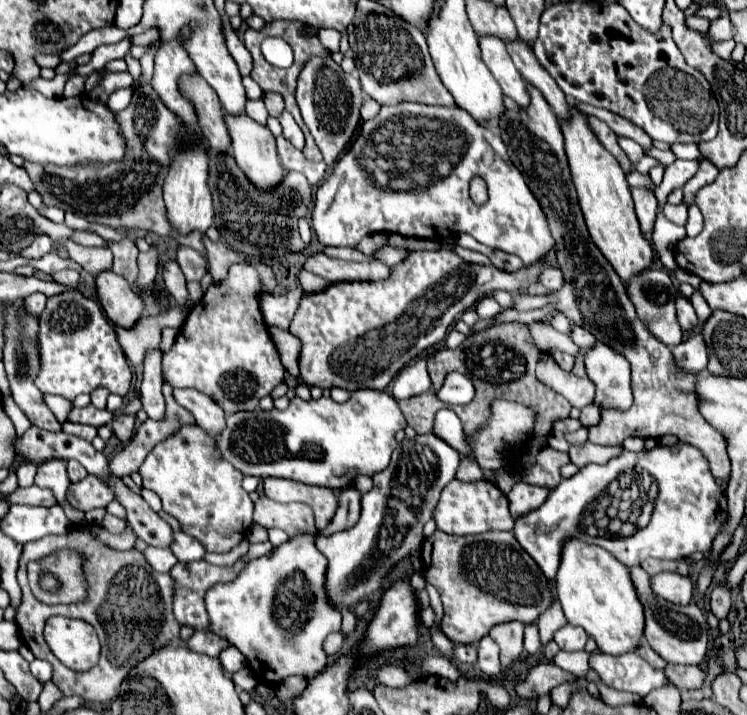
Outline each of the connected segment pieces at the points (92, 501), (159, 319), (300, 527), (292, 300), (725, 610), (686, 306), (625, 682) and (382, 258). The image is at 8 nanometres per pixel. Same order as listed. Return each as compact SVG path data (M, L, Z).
M91 474L85 480L69 486L67 490L67 504L81 512L87 512L93 508L105 508L111 500L113 500L113 494L109 492L109 488Z
M175 306L159 314L159 316L143 316L135 322L135 328L121 328L115 326L117 342L121 344L125 356L133 366L139 366L143 362L145 350L147 348L159 348L161 342L161 330L171 326L171 328L181 328L183 314L181 307Z
M261 496L255 502L253 522L263 528L281 528L289 536L315 532L313 512L307 504L279 504L267 496Z
M301 287L277 296L262 294L259 297L259 304L265 324L267 326L275 324L275 326L281 326L281 328L289 328L289 322L291 322L293 314L297 312L299 300L301 300L303 294Z
M717 584L711 592L711 600L709 600L709 608L713 610L713 614L717 618L725 618L729 614L731 608L731 590L727 588L727 584Z
M679 296L675 300L675 306L677 306L677 320L679 320L681 330L693 330L699 322L697 322L697 314L695 314L691 302L687 298Z
M625 652L623 656L593 654L589 658L589 666L607 686L639 696L647 696L647 692L663 688L663 684L667 684L665 674L661 670L651 668L637 652Z
M385 244L383 248L379 248L379 252L377 252L377 254L373 254L373 258L377 258L379 262L383 262L383 264L387 264L387 266L399 264L405 256L407 256L407 252L405 252L405 250L391 248L391 246L387 246L387 244Z

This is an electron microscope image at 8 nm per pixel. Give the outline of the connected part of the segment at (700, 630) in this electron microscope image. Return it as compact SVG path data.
M635 566L633 570L629 570L629 574L631 574L633 586L637 590L639 602L643 604L643 612L645 612L643 636L645 636L647 644L667 662L701 664L709 650L707 616L695 604L691 604L691 608L687 608L687 606L671 604L671 602L655 596L655 592L651 592L651 576L641 566Z

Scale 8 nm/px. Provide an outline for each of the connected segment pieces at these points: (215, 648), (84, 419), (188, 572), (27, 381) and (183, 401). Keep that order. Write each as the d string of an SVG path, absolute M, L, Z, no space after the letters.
M195 632L195 634L189 638L187 646L189 646L191 650L203 652L203 654L207 654L207 656L219 656L225 648L229 648L227 640L219 640L213 632Z
M85 406L85 408L73 408L69 412L69 422L79 422L79 424L89 424L89 426L103 426L103 424L109 424L113 418L113 414L109 410L97 410L95 406Z
M261 542L261 544L251 544L249 552L243 554L233 566L213 566L205 560L199 560L199 562L191 562L191 564L175 564L171 568L171 578L173 578L173 588L175 588L175 596L173 596L173 614L175 614L175 620L181 624L181 626L191 626L193 630L209 630L211 626L211 620L207 616L207 610L205 610L205 604L203 604L203 596L207 594L207 588L213 588L215 584L229 584L231 580L235 580L235 576L239 572L243 572L243 566L247 562L251 562L253 558L259 558L259 556L265 556L271 552L271 544L269 542Z
M19 302L5 306L5 318L7 318L7 328L5 328L7 344L5 344L5 350L3 350L3 364L5 364L5 370L7 370L9 384L11 384L11 396L17 402L17 406L25 412L25 416L31 420L33 426L47 428L49 432L59 432L61 424L47 410L47 406L43 402L43 394L33 384L33 380L39 372L39 352L37 352L37 328L39 326L37 326L37 318L23 312Z
M173 388L173 396L180 405L195 416L199 426L209 436L217 436L223 430L225 412L211 398L207 398L195 388Z

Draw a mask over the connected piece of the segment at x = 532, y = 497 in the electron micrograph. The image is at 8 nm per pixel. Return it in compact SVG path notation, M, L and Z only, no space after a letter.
M517 482L513 490L507 494L511 516L519 518L519 516L525 516L527 512L537 510L545 502L547 494L549 494L547 488L537 488L525 482Z

